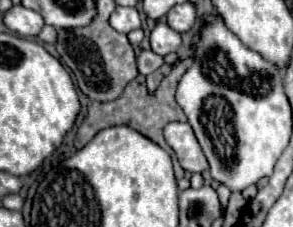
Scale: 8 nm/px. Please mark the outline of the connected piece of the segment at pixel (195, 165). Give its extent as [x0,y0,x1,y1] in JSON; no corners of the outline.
[165,122,209,172]

